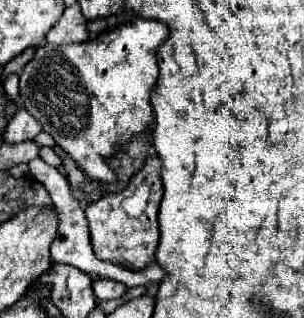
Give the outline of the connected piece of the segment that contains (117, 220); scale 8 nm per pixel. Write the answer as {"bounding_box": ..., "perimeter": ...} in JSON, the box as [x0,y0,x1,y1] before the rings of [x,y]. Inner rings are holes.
{"bounding_box":[85,154,163,270],"perimeter":[[[151,154],[145,160],[145,166],[131,178],[129,186],[119,192],[119,194],[107,194],[103,198],[99,198],[97,202],[91,202],[85,208],[85,216],[89,222],[89,234],[91,234],[91,246],[93,252],[99,260],[107,260],[113,264],[119,264],[123,268],[131,268],[131,270],[141,270],[147,264],[151,264],[155,260],[155,252],[157,252],[157,244],[159,244],[159,224],[157,224],[157,212],[159,212],[159,204],[163,198],[163,182],[161,182],[161,160],[159,156]],[[139,184],[147,184],[151,194],[149,194],[149,202],[147,208],[141,216],[131,218],[123,212],[121,202],[129,196],[129,190],[133,190]]]}

